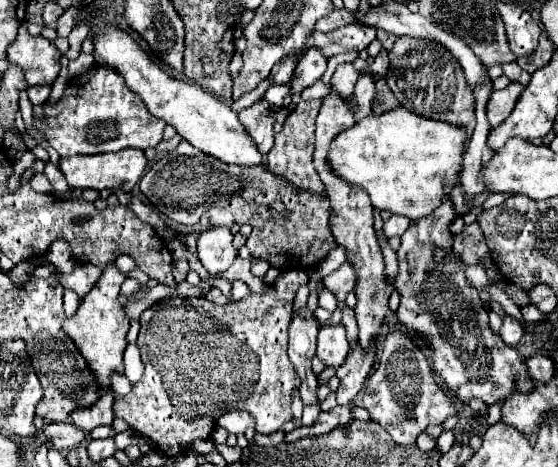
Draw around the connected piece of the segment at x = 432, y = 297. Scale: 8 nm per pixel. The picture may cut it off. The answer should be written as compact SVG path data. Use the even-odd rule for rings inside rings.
M450 195L444 197L444 203L432 213L426 215L424 219L412 223L408 231L402 235L402 245L398 249L398 277L396 277L396 289L402 295L400 307L396 311L396 317L408 331L416 331L426 347L432 351L432 365L436 375L442 379L446 389L458 397L462 403L468 403L472 397L482 399L486 405L500 403L512 393L518 391L532 391L534 381L528 375L526 361L520 357L520 353L500 341L500 333L494 333L488 325L488 311L482 305L476 287L468 285L468 279L464 275L466 265L462 261L436 261L434 251L448 251L452 253L452 243L454 243L454 233L448 229L454 221L454 203L450 201Z

